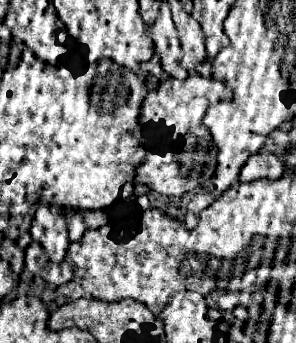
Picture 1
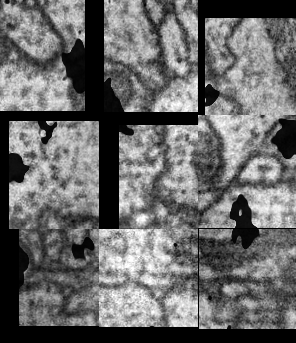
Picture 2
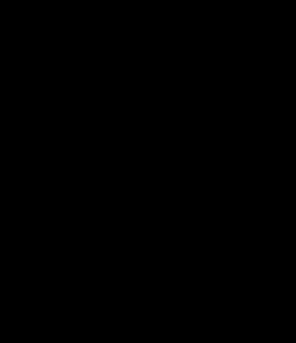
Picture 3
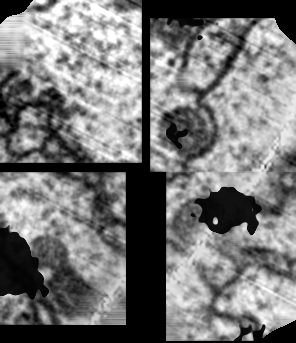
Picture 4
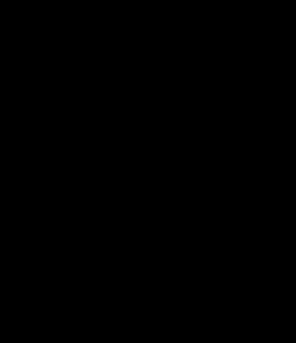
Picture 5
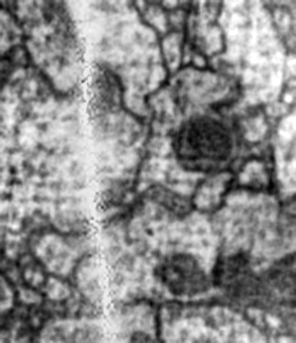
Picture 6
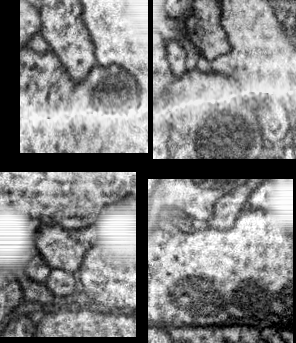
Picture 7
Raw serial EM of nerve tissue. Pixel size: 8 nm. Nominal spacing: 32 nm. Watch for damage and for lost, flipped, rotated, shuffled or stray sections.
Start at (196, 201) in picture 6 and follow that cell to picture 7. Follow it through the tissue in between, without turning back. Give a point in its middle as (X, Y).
(228, 208)

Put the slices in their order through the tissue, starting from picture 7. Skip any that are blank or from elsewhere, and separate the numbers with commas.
7, 6, 4, 2, 1

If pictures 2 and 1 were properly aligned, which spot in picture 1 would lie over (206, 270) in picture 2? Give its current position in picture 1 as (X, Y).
(205, 285)

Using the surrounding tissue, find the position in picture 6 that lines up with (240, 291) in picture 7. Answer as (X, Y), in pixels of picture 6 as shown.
(224, 272)

